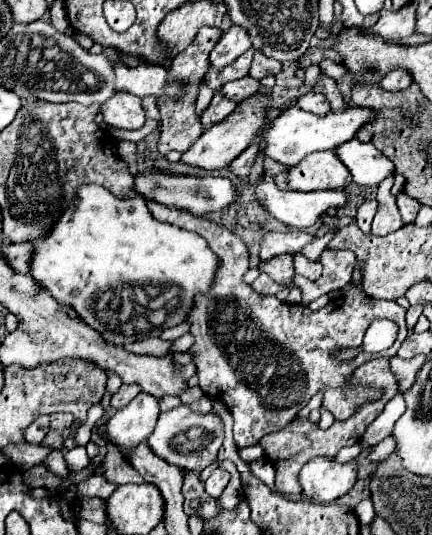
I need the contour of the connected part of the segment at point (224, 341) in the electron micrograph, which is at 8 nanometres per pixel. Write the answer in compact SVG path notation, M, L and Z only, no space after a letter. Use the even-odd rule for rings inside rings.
M148 203L148 209L158 221L166 221L202 235L210 249L222 259L210 293L198 297L188 315L188 321L192 323L190 333L196 339L190 351L194 353L194 363L198 367L200 389L208 397L224 401L234 413L236 447L256 445L262 435L286 425L288 419L294 419L318 391L323 391L322 406L336 419L348 419L360 403L380 395L378 391L366 387L344 389L344 383L352 371L368 359L396 355L408 335L404 321L406 309L402 309L396 301L370 299L360 287L338 299L332 299L320 311L286 303L272 295L260 295L242 279L248 271L250 251L238 235L220 223L174 207ZM380 317L392 319L400 329L394 345L388 351L366 353L360 349L352 363L332 363L332 351L362 347L366 329Z

